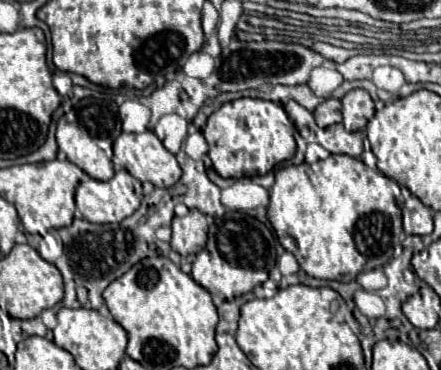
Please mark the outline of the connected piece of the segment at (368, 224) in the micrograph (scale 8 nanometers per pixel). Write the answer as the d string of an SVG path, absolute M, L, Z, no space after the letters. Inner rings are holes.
M331 154L315 164L303 162L285 166L275 174L275 184L269 192L271 202L267 206L267 218L281 246L291 252L299 266L313 278L351 282L361 272L383 268L389 262L389 250L393 256L393 246L403 238L402 212L397 201L401 195L400 186L347 154Z

